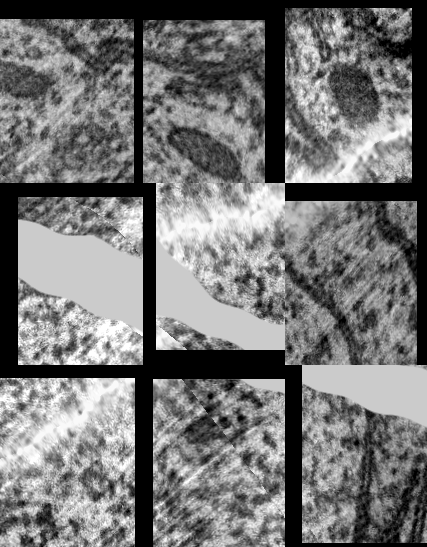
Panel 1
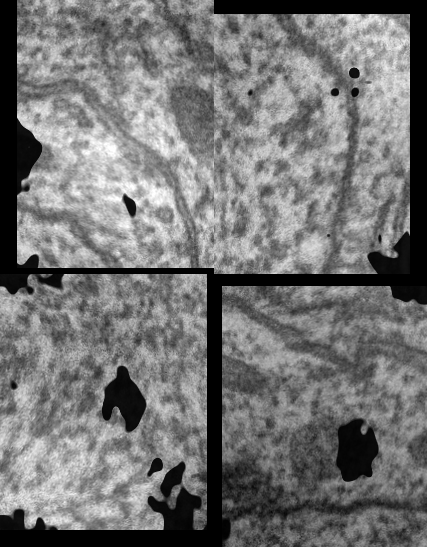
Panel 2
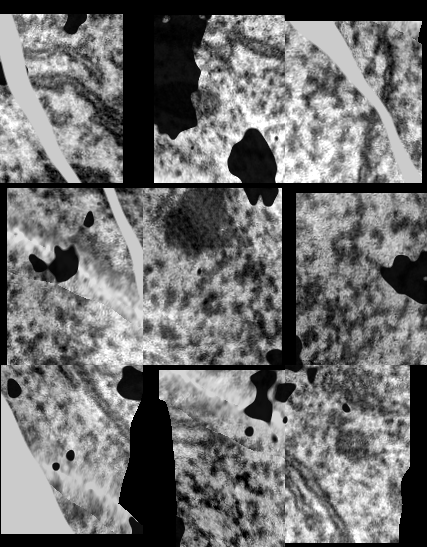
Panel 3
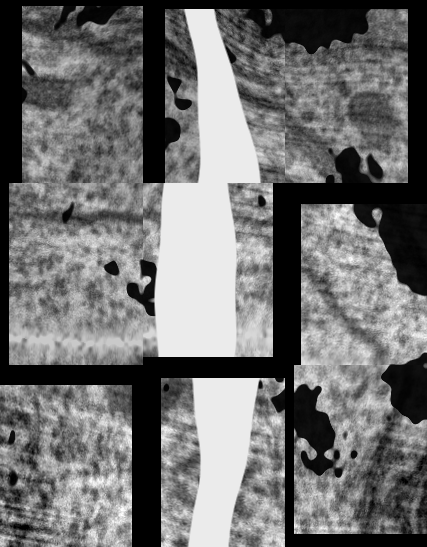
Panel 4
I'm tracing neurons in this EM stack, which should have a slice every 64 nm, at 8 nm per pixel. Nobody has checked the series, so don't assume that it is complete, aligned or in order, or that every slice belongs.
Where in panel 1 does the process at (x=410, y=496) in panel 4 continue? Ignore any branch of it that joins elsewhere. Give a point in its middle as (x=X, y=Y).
(x=405, y=534)

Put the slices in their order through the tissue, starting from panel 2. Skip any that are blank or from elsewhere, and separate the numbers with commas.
2, 1, 4, 3

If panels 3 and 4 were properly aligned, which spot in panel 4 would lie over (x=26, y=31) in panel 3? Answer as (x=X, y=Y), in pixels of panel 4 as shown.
(x=255, y=55)

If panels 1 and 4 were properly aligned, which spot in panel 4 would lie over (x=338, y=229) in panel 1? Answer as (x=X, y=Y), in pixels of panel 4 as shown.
(x=380, y=271)

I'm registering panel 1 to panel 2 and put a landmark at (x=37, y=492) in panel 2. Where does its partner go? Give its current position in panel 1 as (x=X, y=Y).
(x=75, y=544)

